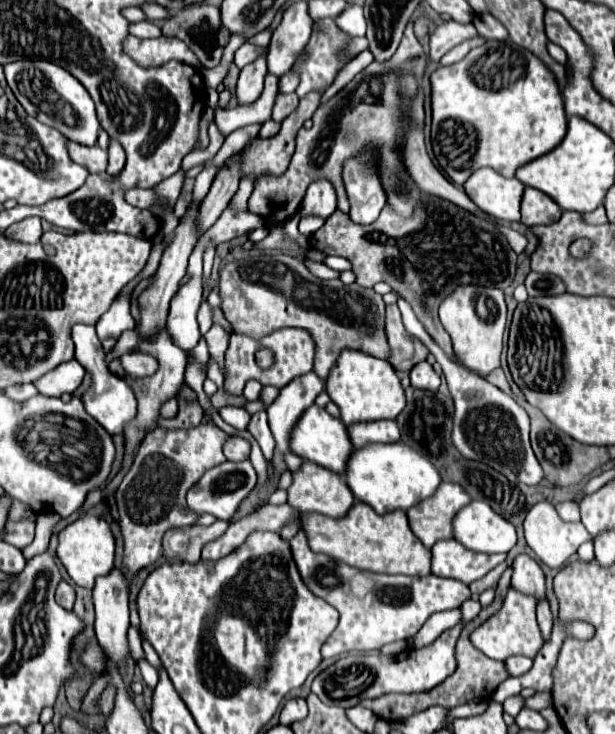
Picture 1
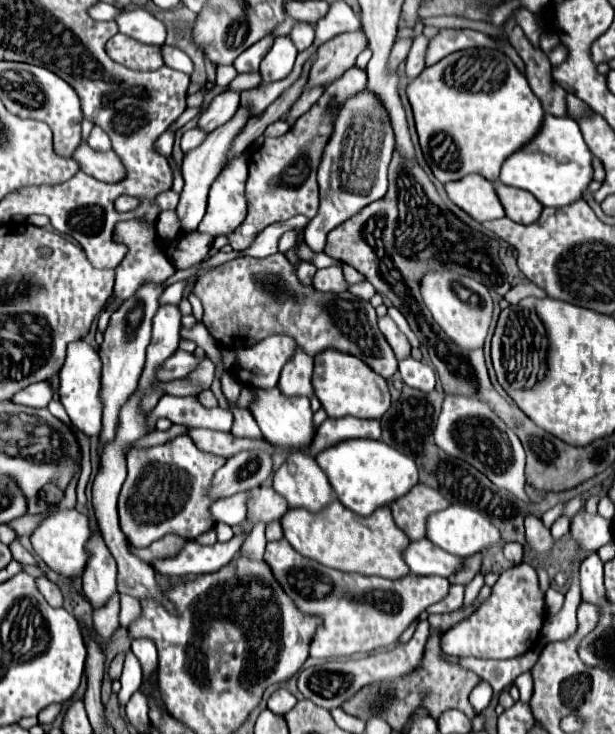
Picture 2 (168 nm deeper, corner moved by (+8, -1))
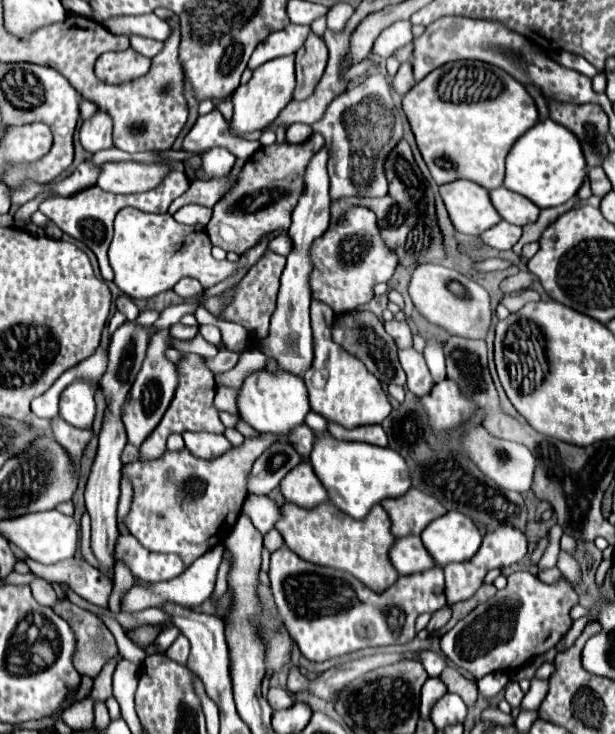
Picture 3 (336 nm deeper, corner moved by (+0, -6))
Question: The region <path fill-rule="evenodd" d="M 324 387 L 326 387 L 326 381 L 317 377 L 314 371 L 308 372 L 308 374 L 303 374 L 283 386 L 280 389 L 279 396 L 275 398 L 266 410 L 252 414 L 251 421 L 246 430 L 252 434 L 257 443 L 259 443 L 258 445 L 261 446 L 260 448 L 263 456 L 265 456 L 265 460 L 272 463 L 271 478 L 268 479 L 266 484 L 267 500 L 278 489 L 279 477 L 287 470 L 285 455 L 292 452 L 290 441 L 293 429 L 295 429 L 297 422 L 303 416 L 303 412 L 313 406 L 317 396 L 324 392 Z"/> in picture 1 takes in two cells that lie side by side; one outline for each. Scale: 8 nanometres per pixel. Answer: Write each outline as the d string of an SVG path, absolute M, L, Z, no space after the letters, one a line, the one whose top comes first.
M314 371L308 372L308 374L303 374L298 378L291 380L289 384L283 386L283 388L280 389L279 396L277 396L273 403L267 407L266 414L268 414L268 423L276 443L271 461L271 478L268 479L268 483L266 484L267 500L271 494L278 489L279 477L287 470L285 455L292 452L290 441L293 429L295 429L297 422L299 422L299 419L303 416L303 412L313 406L317 396L319 396L321 392L324 392L324 387L326 387L326 381L317 377L317 375L314 374Z
M261 410L252 414L251 421L246 430L252 434L257 443L259 443L258 445L261 446L260 448L263 456L265 456L265 460L271 462L276 443L270 430L266 410Z

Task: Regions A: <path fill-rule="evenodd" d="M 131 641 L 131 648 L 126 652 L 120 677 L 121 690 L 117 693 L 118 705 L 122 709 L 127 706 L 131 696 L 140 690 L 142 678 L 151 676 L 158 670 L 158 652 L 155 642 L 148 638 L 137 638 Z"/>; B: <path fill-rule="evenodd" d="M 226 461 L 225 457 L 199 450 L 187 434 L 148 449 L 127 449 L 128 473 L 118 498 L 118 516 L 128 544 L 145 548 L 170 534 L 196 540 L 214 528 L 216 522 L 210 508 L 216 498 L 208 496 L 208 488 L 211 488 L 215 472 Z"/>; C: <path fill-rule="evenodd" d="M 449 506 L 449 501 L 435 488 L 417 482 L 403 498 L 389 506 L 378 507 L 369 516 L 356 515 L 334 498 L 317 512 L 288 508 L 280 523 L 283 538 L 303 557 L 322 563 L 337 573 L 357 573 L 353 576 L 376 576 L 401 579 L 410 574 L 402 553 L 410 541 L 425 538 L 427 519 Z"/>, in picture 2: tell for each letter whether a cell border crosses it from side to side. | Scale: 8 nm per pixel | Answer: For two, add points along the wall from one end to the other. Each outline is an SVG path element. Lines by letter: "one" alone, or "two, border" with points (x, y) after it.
A: two, border (130, 649), (139, 661), (144, 675)
B: one
C: two, border (389, 506), (388, 508), (396, 526), (410, 540)

